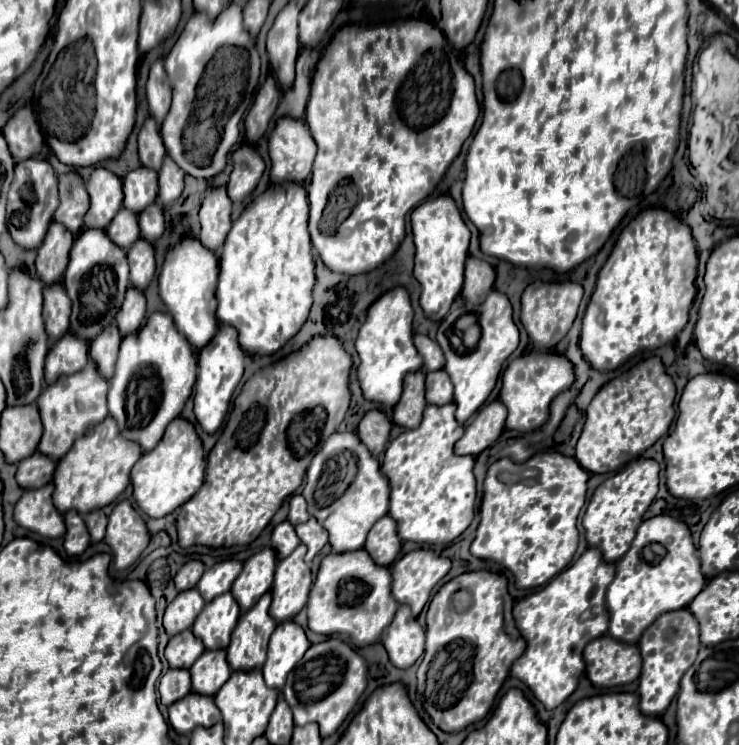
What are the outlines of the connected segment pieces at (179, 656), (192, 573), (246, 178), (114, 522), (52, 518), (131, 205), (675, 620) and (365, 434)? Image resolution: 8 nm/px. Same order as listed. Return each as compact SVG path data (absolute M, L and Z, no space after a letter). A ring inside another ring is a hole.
M186 631L170 639L164 657L172 669L190 669L202 653L204 653L202 641L198 641L192 635L192 631Z
M190 561L190 563L186 563L186 565L178 571L178 575L174 577L176 591L182 593L182 591L188 591L188 589L194 589L196 583L200 581L204 569L206 569L206 567L204 567L204 563L200 563L200 561Z
M242 145L238 151L234 151L232 161L234 169L228 181L228 197L232 203L242 203L256 189L266 165L250 145Z
M120 501L114 505L112 515L108 517L104 541L112 549L114 565L118 571L134 565L142 551L148 547L150 535L146 531L146 525L128 501Z
M50 483L42 489L24 491L14 511L14 519L18 525L48 539L64 535L64 517L52 503L52 489L54 487Z
M140 167L130 171L124 179L124 207L136 215L140 215L146 207L150 207L158 197L158 173L152 169Z
M682 609L682 613L670 613L670 617L658 617L658 621L642 635L638 647L642 653L642 675L638 681L640 711L650 717L662 717L672 699L678 695L682 675L690 669L700 651L698 623L688 609Z
M378 409L370 411L362 419L362 423L358 427L358 437L374 457L378 457L384 451L384 447L388 443L388 437L390 437L390 427L392 425L390 425L388 415L378 411Z

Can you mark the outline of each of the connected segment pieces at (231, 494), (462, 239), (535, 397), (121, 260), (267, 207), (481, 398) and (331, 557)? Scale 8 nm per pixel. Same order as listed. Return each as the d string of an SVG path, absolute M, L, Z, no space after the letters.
M314 337L310 345L304 345L298 353L290 353L278 363L258 371L244 385L242 393L234 401L228 425L208 455L202 489L186 505L182 505L178 513L178 545L182 549L192 545L206 545L212 549L248 545L262 533L262 529L272 521L274 513L282 507L284 499L294 495L302 485L308 469L308 457L314 457L344 421L350 405L350 369L352 359L348 353L342 353L342 345L338 345L334 337Z
M448 195L432 199L430 203L422 203L412 213L412 233L416 245L416 265L414 277L422 285L420 305L426 317L434 323L440 323L450 305L458 297L462 283L464 283L464 263L468 259L468 245L470 245L470 229L466 227L456 201Z
M526 353L524 357L512 361L502 377L502 391L500 401L508 409L506 427L518 433L540 429L550 417L550 403L556 395L564 393L574 383L574 367L566 361L564 355L538 357L538 353Z
M84 229L76 237L70 251L70 265L64 275L64 287L72 301L70 331L90 345L110 323L116 321L124 293L130 287L128 259L124 249L118 249L118 245L114 245L100 229Z
M270 185L266 193L262 193L246 211L234 221L226 245L222 247L220 253L220 275L218 275L218 311L216 319L220 325L230 325L238 331L238 343L240 349L250 355L250 357L262 357L262 355L272 355L278 349L282 349L306 323L310 307L312 307L312 289L314 289L314 261L312 261L312 243L310 243L310 233L308 233L308 195L302 185Z
M490 291L486 301L482 305L474 307L474 315L478 315L482 335L480 335L480 341L478 341L476 349L470 355L466 355L466 357L458 355L448 341L448 329L454 325L454 319L446 319L444 323L440 323L440 329L438 329L438 335L436 335L436 339L438 339L438 343L444 351L444 357L446 357L446 367L444 369L454 383L456 419L458 419L460 425L466 425L468 419L472 415L476 415L480 411L480 407L486 403L492 389L496 387L498 377L506 369L508 359L512 357L512 353L518 349L518 343L520 343L520 333L518 333L518 327L512 319L512 305L510 305L510 301L504 293Z
M364 549L354 551L354 553L344 553L344 555L328 553L322 559L318 577L312 585L312 591L310 591L310 597L306 603L308 627L314 633L328 635L328 637L330 635L348 635L358 647L366 647L366 645L376 643L384 635L384 631L390 625L394 611L398 607L398 605L394 605L394 599L390 597L390 583L392 583L392 577L390 577L388 567L374 565L374 561L370 561L370 557L366 557Z

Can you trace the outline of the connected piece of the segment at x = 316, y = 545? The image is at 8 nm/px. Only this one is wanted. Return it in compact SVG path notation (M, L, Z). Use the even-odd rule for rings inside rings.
M310 517L306 523L298 525L296 527L296 535L298 535L300 543L304 543L308 547L306 561L310 561L310 563L322 551L322 547L328 543L326 529L322 529L322 525L318 525L318 521L314 517Z

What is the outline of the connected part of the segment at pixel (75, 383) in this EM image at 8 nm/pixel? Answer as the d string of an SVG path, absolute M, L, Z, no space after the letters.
M88 361L82 373L60 377L54 385L44 387L38 399L38 409L40 409L40 417L44 425L44 435L38 447L40 453L50 457L54 463L58 463L70 451L72 443L78 437L82 437L92 425L96 425L108 415L106 393L108 393L108 385L96 371L96 365L92 361Z

